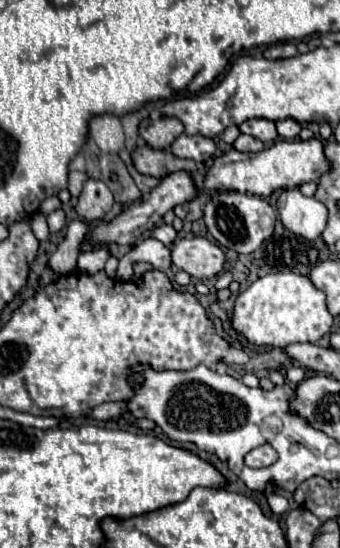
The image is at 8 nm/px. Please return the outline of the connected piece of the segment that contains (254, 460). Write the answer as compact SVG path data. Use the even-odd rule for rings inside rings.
M261 445L261 447L257 447L257 449L253 449L247 457L245 457L245 465L249 465L249 467L255 467L255 469L259 469L259 467L269 467L269 465L273 465L277 461L277 451L271 447L271 445Z

